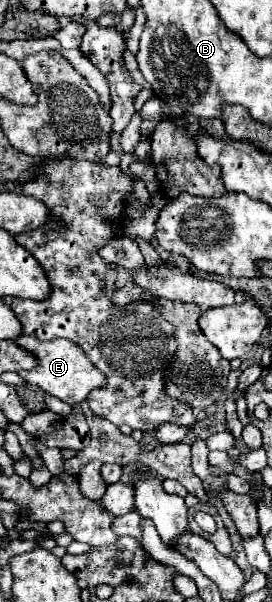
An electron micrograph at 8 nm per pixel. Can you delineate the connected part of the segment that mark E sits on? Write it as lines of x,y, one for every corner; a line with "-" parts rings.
20,334
16,338
16,344
22,346
26,352
34,354
38,364
32,368
32,370
22,370
20,376
28,382
28,384
38,384
42,386
44,392
60,398
62,402
74,406
74,404
80,404
86,400
86,396
94,390
94,388
102,388
106,386
106,378
100,374
100,370
96,366
92,366
90,358
86,358
86,352
76,346
74,342
70,340
38,340
34,338
34,334

